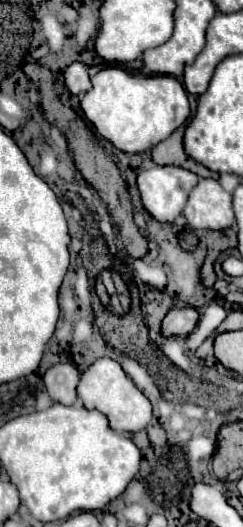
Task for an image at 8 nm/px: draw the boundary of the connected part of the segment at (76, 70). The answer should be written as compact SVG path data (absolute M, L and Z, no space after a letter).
M71 63L65 69L65 85L73 95L79 95L79 97L85 95L89 91L89 87L91 87L87 67L83 63Z

